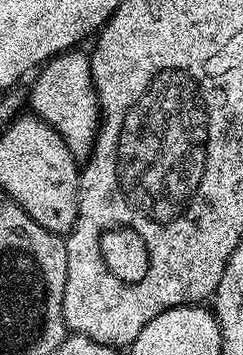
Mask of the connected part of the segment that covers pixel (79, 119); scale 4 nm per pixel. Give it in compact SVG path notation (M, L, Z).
M69 50L52 57L35 75L32 90L28 92L28 104L31 111L48 124L52 124L62 135L71 152L78 160L87 159L91 155L100 127L100 105L97 102L96 88L93 86L92 63L89 55L81 50Z

